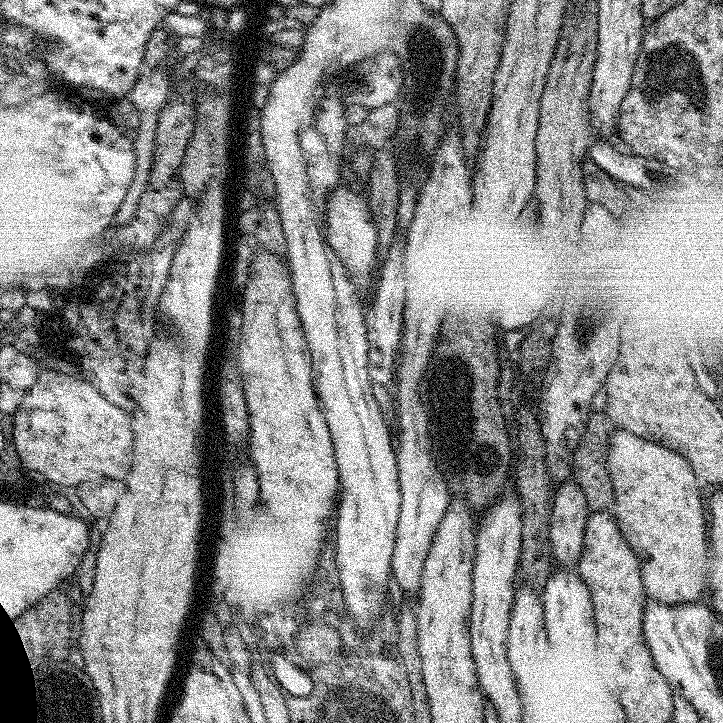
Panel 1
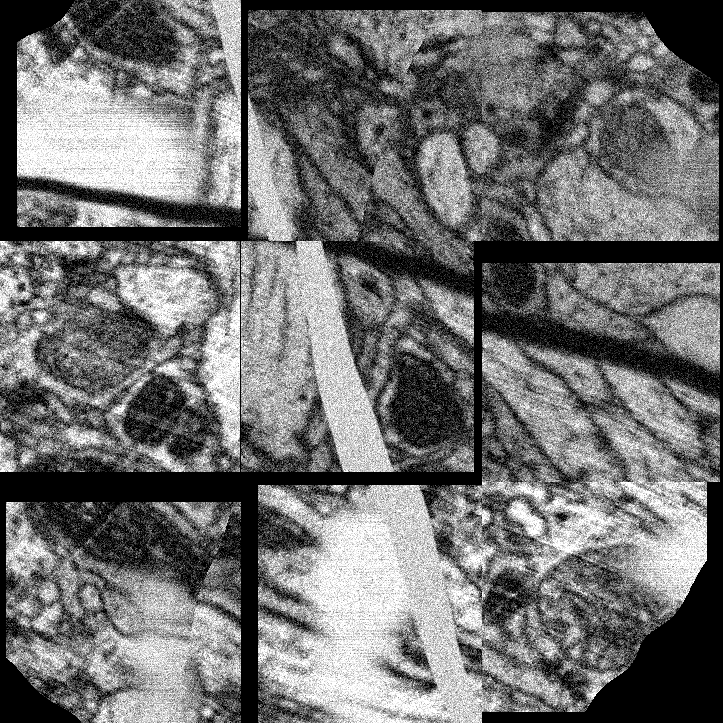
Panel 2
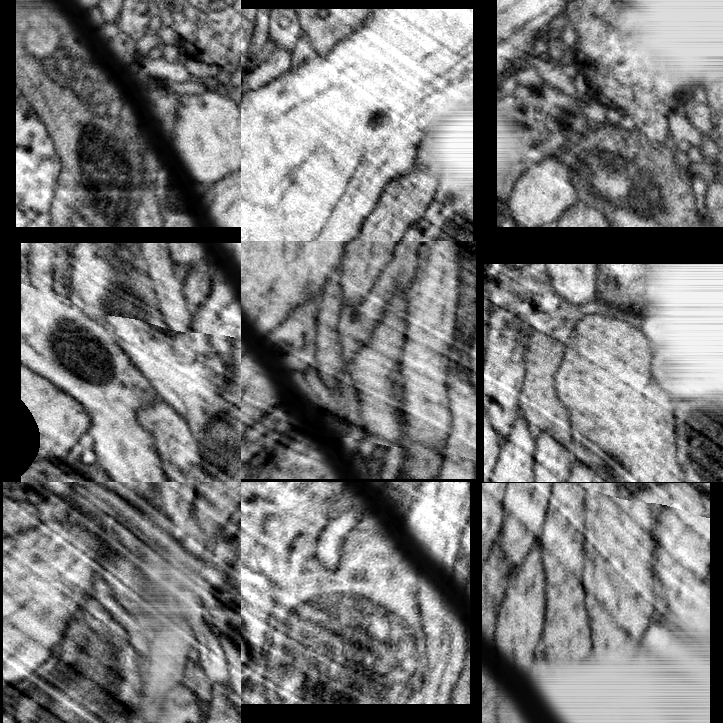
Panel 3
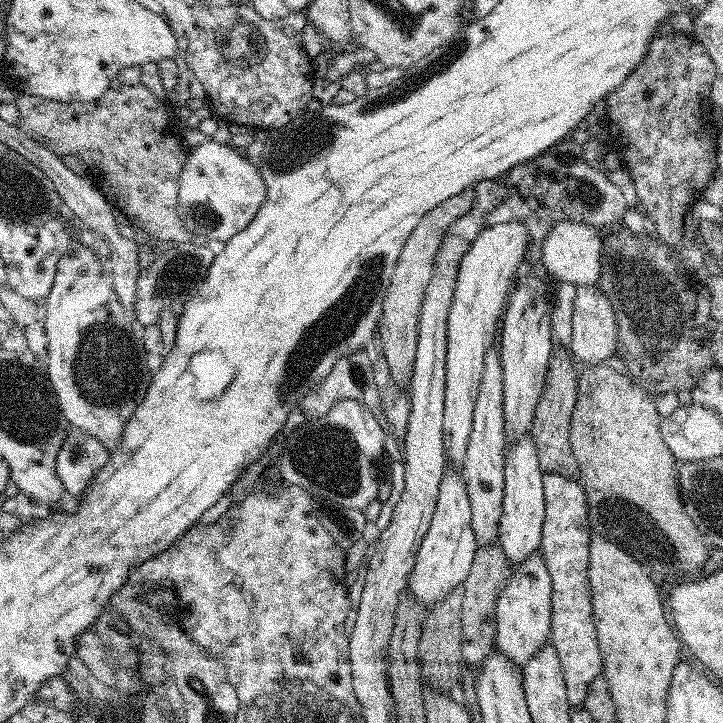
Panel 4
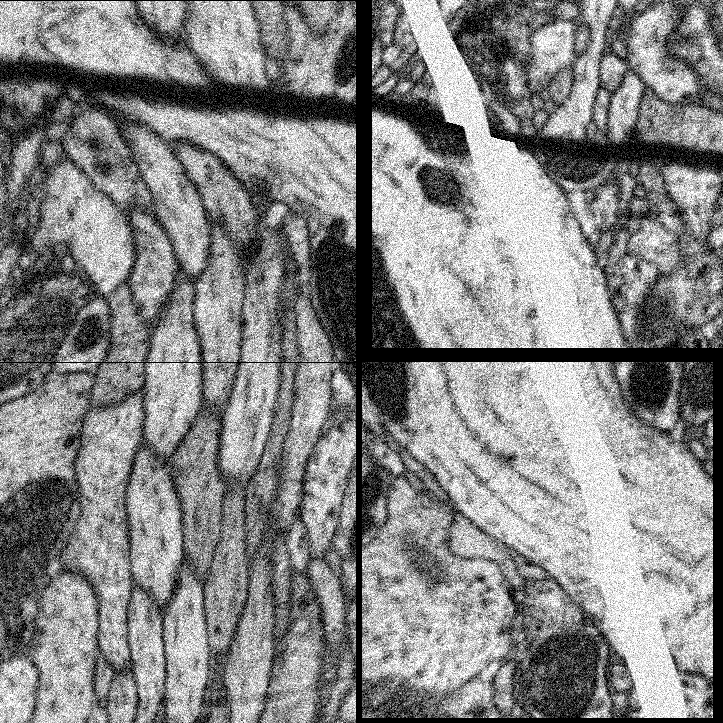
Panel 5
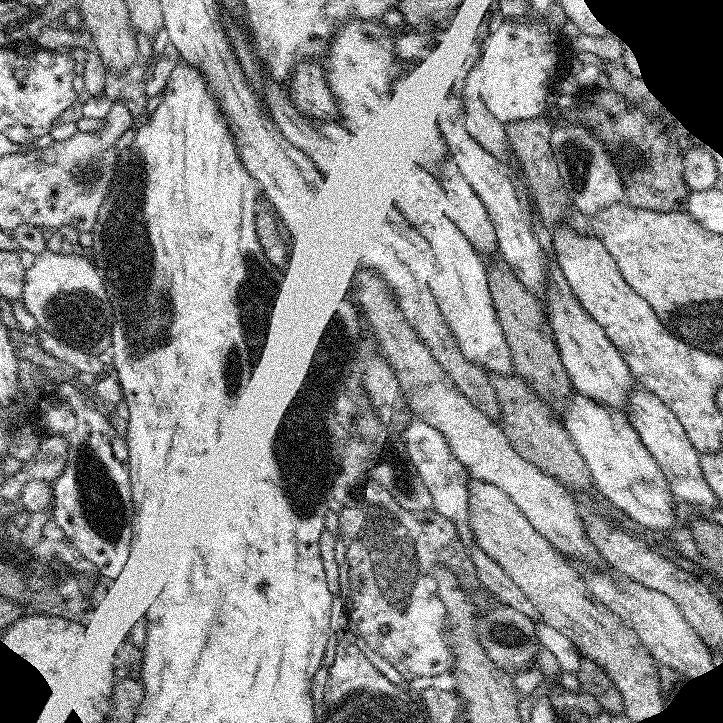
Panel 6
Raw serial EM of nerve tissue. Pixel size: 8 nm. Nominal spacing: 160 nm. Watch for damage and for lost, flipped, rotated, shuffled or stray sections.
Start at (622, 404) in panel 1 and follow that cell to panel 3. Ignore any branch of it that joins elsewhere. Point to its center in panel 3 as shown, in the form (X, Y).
(618, 419)

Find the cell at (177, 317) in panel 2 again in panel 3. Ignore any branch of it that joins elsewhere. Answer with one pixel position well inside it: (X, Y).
(210, 138)

